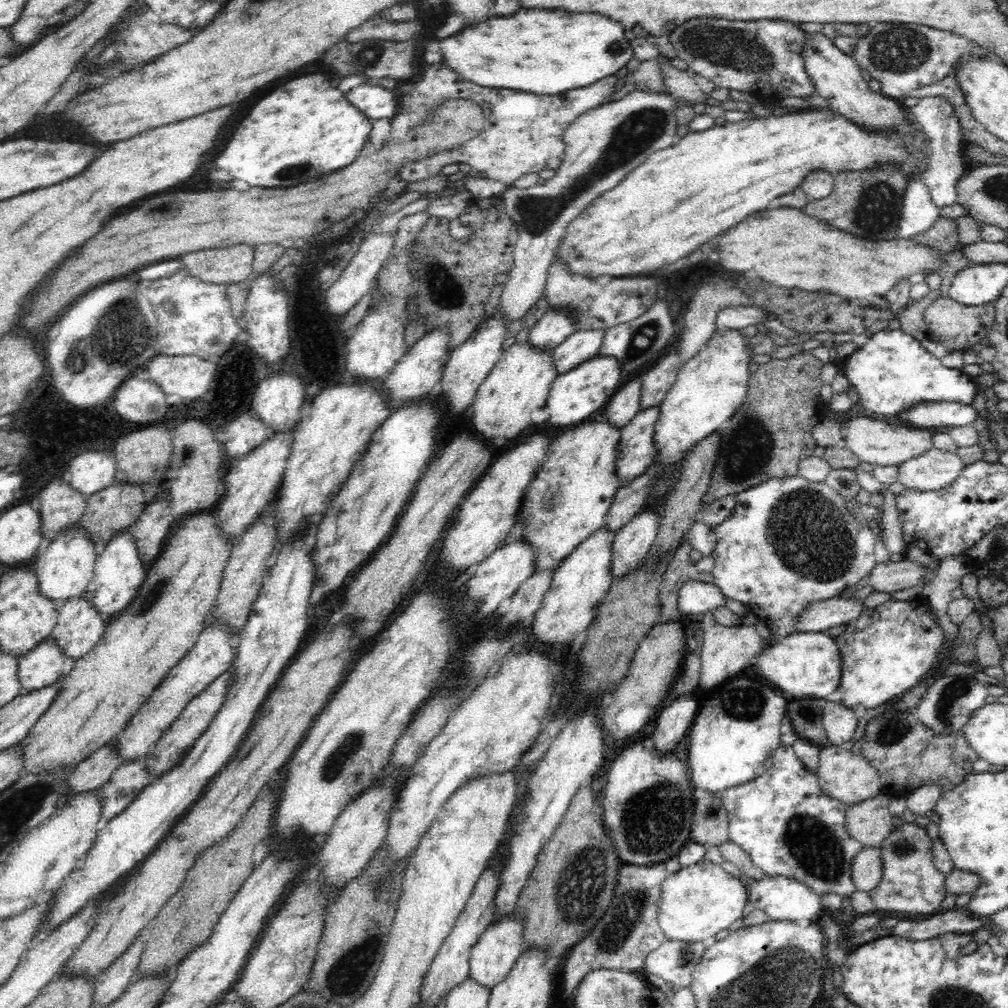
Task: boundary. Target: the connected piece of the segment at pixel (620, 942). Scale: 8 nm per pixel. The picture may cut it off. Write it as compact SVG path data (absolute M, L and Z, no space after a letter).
M666 861L658 862L650 866L628 865L622 864L618 872L618 884L614 890L612 904L604 913L604 916L594 925L592 932L587 934L580 940L566 955L567 962L563 965L564 968L564 1002L572 1000L574 1003L575 992L578 984L586 974L592 970L610 969L613 971L634 971L643 968L646 957L650 952L654 952L665 941L666 935L662 932L658 922L658 907L662 894L662 883L667 876L671 874L666 870Z

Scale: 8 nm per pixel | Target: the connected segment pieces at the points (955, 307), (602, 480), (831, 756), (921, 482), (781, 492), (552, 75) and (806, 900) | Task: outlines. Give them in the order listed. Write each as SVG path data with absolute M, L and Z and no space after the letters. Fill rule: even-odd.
M939 297L924 312L924 321L927 325L927 338L940 342L948 352L966 351L982 338L988 337L995 320L995 306L993 303L980 304L980 306L966 306L950 297Z
M600 420L584 421L551 442L542 469L530 480L516 522L523 522L522 539L534 549L534 573L554 569L595 530L605 526L606 514L622 481L616 473L622 429Z
M846 745L821 747L817 775L826 796L846 805L854 805L879 796L883 791L880 773L866 757L851 751Z
M930 448L897 468L898 480L904 488L932 492L950 486L963 472L965 465L958 453Z
M798 475L769 478L766 482L738 492L736 495L736 504L730 516L714 527L715 546L714 552L712 552L714 566L711 574L714 577L715 585L722 591L722 594L726 598L731 598L732 600L737 600L745 604L749 611L759 616L760 622L764 623L770 629L773 636L777 637L776 641L791 635L793 633L792 624L794 624L796 616L800 612L804 612L812 602L820 602L839 596L844 588L854 586L856 582L860 582L877 564L874 556L876 535L865 524L856 521L848 509L850 508L844 497L838 494L829 484L825 482L815 483Z
M518 10L512 16L488 18L482 24L464 28L462 32L440 39L443 63L454 68L464 80L490 88L506 88L539 95L555 95L590 86L605 76L615 74L633 57L628 32L618 21L600 14L570 14L564 10Z
M761 876L758 880L747 881L747 890L749 892L749 901L755 908L763 910L770 921L787 920L796 922L800 925L816 923L826 910L822 905L820 895L812 892L808 886L802 884L800 880L786 878L785 876Z

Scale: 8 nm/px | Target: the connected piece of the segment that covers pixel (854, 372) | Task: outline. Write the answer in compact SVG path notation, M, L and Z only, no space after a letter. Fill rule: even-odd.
M900 329L876 332L863 347L843 360L842 372L848 378L850 386L858 392L860 404L873 416L897 416L899 412L918 403L955 402L971 405L979 390L975 378L964 373L962 369L951 369L942 365L940 359L924 348L919 340Z

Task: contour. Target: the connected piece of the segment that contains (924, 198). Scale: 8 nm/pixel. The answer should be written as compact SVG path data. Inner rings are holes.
M917 174L910 176L903 199L897 237L910 239L910 236L924 233L940 217L938 207L932 203L928 186L924 185Z

